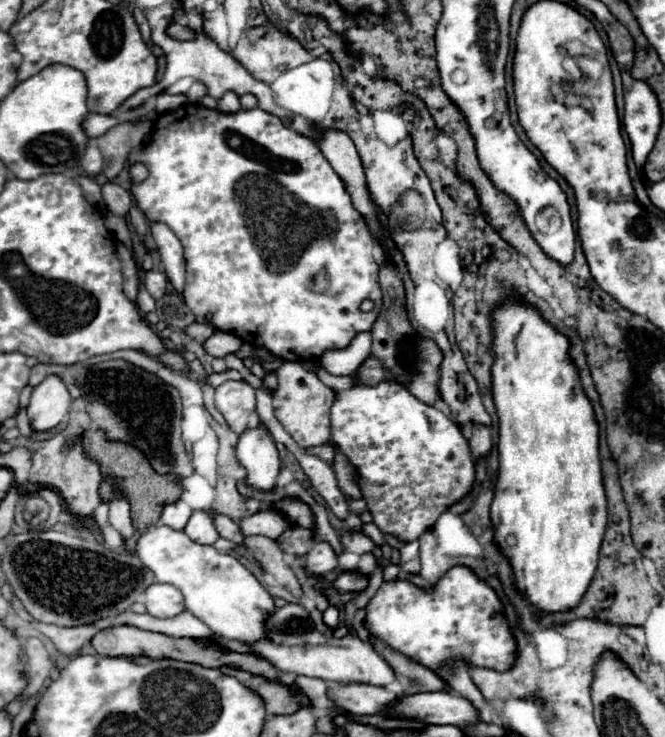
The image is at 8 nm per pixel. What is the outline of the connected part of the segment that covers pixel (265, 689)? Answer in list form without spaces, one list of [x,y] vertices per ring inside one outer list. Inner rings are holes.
[[[221,668],[221,672],[237,678],[243,686],[257,692],[261,700],[265,702],[267,714],[293,714],[301,708],[303,694],[293,686],[271,684],[269,680],[263,680],[261,676],[251,676],[249,672],[239,672],[237,668]]]

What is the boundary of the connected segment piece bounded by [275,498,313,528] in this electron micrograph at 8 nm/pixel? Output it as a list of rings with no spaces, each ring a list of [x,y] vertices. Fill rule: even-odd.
[[[287,498],[287,500],[281,500],[275,508],[281,510],[289,520],[293,520],[293,524],[303,526],[303,528],[313,528],[313,516],[307,504]]]

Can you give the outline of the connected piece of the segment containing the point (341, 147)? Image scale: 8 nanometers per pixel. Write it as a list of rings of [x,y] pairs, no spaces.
[[[329,130],[323,134],[323,138],[317,142],[317,146],[323,152],[323,156],[329,160],[329,164],[337,172],[337,176],[343,180],[353,206],[371,220],[371,228],[373,228],[375,236],[381,240],[383,238],[381,224],[377,220],[375,206],[371,204],[371,196],[369,196],[367,184],[365,184],[365,172],[363,172],[361,160],[357,156],[357,150],[355,150],[355,144],[351,142],[351,138],[345,132]]]

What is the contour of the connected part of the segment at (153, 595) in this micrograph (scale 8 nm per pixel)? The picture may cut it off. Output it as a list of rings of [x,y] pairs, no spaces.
[[[151,584],[145,590],[145,608],[151,616],[173,618],[183,612],[183,594],[171,584]]]

